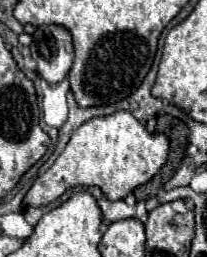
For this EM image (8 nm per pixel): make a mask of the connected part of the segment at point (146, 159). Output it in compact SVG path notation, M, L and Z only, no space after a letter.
M117 110L109 116L95 116L73 132L53 166L35 180L23 204L45 206L75 186L99 186L111 200L121 200L137 186L149 182L165 164L167 154L167 136L147 132L147 128L131 112Z

